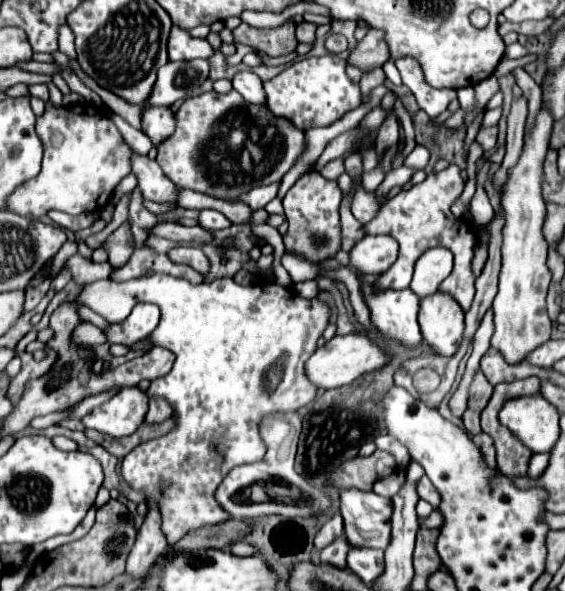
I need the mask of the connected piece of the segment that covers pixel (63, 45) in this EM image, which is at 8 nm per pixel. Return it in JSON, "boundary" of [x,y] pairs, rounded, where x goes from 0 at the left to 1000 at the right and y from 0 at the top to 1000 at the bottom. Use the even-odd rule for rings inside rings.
{"boundary":[[[113,41],[113,44],[106,44],[106,64],[103,64],[103,71],[106,71],[106,88],[113,88],[120,98],[135,102],[131,58],[127,58],[127,51],[124,51],[117,41]]]}

